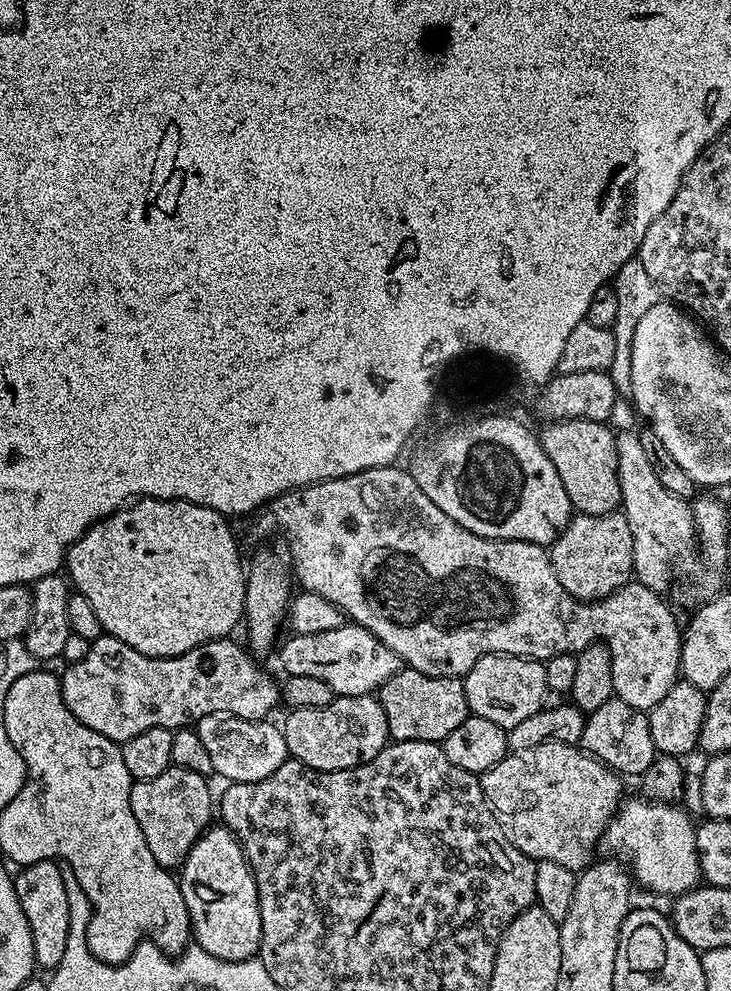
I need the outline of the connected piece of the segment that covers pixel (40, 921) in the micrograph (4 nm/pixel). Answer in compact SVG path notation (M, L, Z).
M36 858L31 864L23 865L14 876L18 902L22 906L22 914L26 914L26 922L30 926L30 934L34 938L36 962L41 969L43 967L48 968L47 970L56 969L58 962L62 962L62 954L66 954L66 938L70 938L70 901L66 899L64 874L65 869L55 859Z

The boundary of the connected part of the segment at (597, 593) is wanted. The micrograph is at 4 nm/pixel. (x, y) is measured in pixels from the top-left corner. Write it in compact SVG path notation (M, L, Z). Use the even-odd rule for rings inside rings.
M619 511L595 516L581 512L562 530L562 534L550 546L554 574L577 602L601 600L623 584L633 579L634 538L630 538L630 526Z

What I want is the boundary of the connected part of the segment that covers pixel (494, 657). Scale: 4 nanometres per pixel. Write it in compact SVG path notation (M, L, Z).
M489 652L478 658L462 679L469 713L487 718L494 726L505 730L518 726L518 722L530 718L530 714L538 714L548 690L541 661L529 660L526 656L504 656L501 652Z

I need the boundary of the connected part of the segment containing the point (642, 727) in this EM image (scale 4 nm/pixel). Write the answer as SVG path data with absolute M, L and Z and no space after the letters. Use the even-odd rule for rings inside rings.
M615 698L598 706L598 710L587 713L579 747L624 778L627 776L643 777L645 770L655 762L658 755L654 746L654 738L650 738L647 711L630 706L630 702L622 702Z

